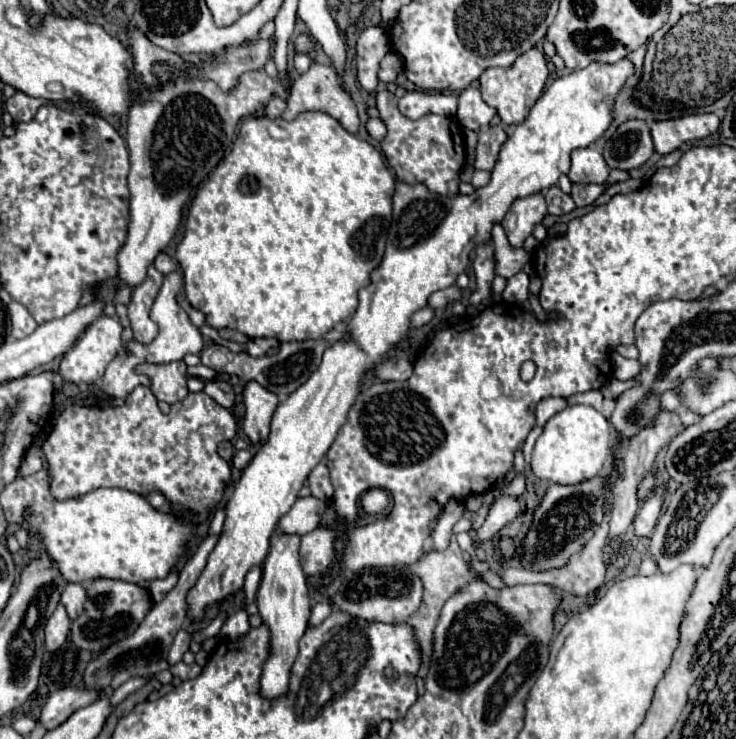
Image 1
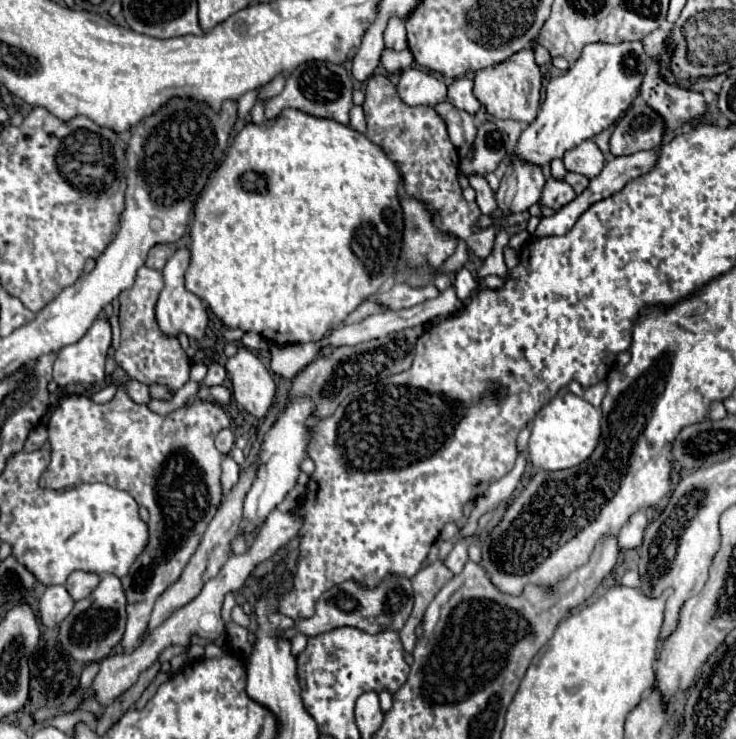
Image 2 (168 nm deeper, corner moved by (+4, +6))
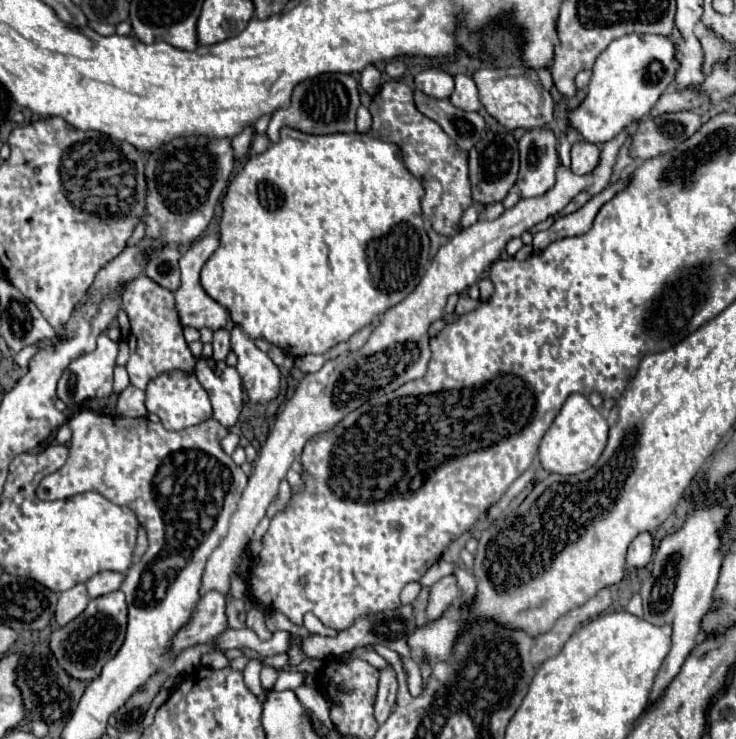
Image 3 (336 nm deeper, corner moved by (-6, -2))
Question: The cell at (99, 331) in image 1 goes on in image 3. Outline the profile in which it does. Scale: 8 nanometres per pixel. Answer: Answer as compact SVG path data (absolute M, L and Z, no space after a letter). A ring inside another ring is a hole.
M106 334L98 336L98 348L74 362L64 370L60 382L58 382L58 398L70 408L76 406L84 400L90 398L106 398L112 394L112 372L116 366L116 354L118 354L118 344L112 342Z

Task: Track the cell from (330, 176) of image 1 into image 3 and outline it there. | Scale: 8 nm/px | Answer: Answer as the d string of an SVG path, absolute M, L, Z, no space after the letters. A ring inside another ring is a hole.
M292 128L280 130L280 142L270 144L270 148L258 156L252 156L242 172L230 182L224 196L224 214L220 218L220 246L208 258L202 268L202 286L204 290L228 308L234 324L242 326L242 330L252 338L268 340L270 344L282 348L286 354L298 358L306 354L324 354L332 346L340 342L348 342L352 334L360 332L364 326L376 322L388 308L396 306L416 288L416 268L418 268L418 284L430 264L428 250L430 238L424 230L420 200L424 196L424 186L408 172L402 162L402 152L396 144L376 140L368 134L352 132L352 134L328 134L328 136L312 136L304 132L296 132Z

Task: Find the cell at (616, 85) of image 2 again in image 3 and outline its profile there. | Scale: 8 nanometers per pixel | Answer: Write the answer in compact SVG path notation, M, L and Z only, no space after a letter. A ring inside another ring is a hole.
M628 34L614 40L596 58L588 96L570 112L570 124L592 144L616 138L630 122L640 120L650 112L660 94L672 84L678 68L676 46L668 36Z

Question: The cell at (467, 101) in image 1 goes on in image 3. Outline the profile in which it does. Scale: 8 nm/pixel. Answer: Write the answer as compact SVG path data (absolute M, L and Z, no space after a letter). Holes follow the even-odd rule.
M456 74L454 76L454 82L456 82L456 88L450 96L450 102L462 110L468 110L468 112L478 112L482 108L480 100L478 100L478 88L474 84L474 80L470 76L464 76L464 74Z

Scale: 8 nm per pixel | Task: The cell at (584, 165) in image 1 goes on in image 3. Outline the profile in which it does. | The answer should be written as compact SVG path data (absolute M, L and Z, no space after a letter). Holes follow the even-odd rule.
M574 142L572 144L572 166L570 170L574 174L588 174L596 168L596 164L600 162L600 148L592 142Z

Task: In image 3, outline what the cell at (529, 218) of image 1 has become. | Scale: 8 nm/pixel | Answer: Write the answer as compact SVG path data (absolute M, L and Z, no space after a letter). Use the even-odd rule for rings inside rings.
M532 128L520 138L520 174L516 186L522 198L542 196L554 186L558 168L556 136L548 128Z

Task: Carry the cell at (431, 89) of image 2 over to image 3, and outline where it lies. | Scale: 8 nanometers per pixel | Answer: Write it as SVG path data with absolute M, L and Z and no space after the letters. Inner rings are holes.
M434 68L422 70L414 78L414 82L416 82L418 90L422 90L424 94L434 96L434 98L450 98L452 88L454 88L452 76L448 72L444 72L444 70L434 70Z

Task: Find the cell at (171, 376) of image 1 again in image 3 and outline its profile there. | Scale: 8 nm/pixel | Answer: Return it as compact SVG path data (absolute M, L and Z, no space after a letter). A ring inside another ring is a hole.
M146 274L132 280L122 294L122 308L126 310L132 326L132 334L128 338L130 344L130 360L126 364L126 370L130 374L130 382L144 390L146 384L164 372L170 370L194 370L194 356L186 346L186 340L182 336L182 326L176 316L176 300L174 294L156 282L152 282Z

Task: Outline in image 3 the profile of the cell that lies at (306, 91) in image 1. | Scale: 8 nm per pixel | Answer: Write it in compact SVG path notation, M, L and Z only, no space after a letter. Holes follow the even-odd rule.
M320 74L312 80L300 82L292 92L292 102L284 110L276 110L270 120L268 136L274 142L282 126L296 128L308 134L334 134L356 132L356 110L360 106L358 82L350 74Z

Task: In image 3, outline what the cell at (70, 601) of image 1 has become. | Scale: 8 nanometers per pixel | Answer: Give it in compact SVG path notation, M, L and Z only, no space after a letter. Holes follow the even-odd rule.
M98 572L96 576L92 576L92 578L86 582L88 596L90 596L90 598L98 598L98 596L116 592L116 590L120 588L122 580L124 580L124 574L122 574L122 572Z

